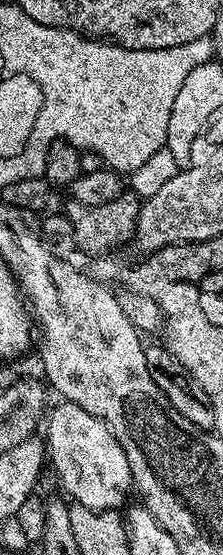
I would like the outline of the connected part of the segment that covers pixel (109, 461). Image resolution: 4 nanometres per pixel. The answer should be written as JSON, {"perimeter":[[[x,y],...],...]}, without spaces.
{"perimeter":[[[65,401],[59,404],[51,413],[50,420],[49,415],[45,420],[47,423],[44,442],[49,466],[54,466],[60,482],[70,483],[65,494],[74,503],[84,505],[88,509],[112,511],[121,508],[121,503],[126,499],[126,490],[131,490],[132,480],[128,469],[128,457],[124,457],[120,441],[116,441],[116,437],[104,421],[80,409],[80,405]]]}

